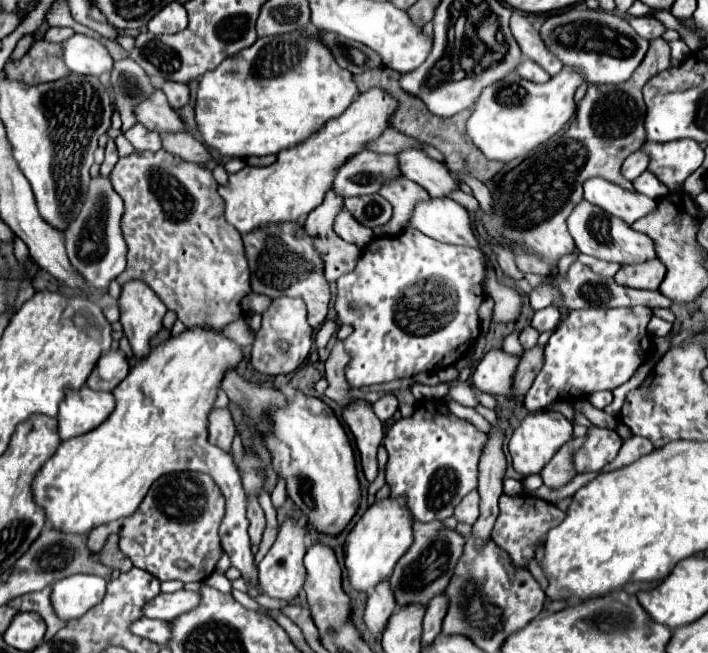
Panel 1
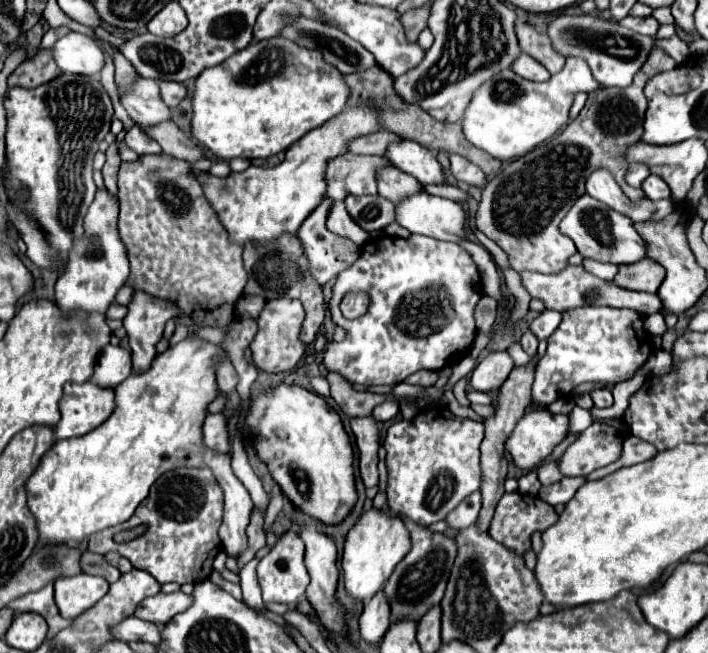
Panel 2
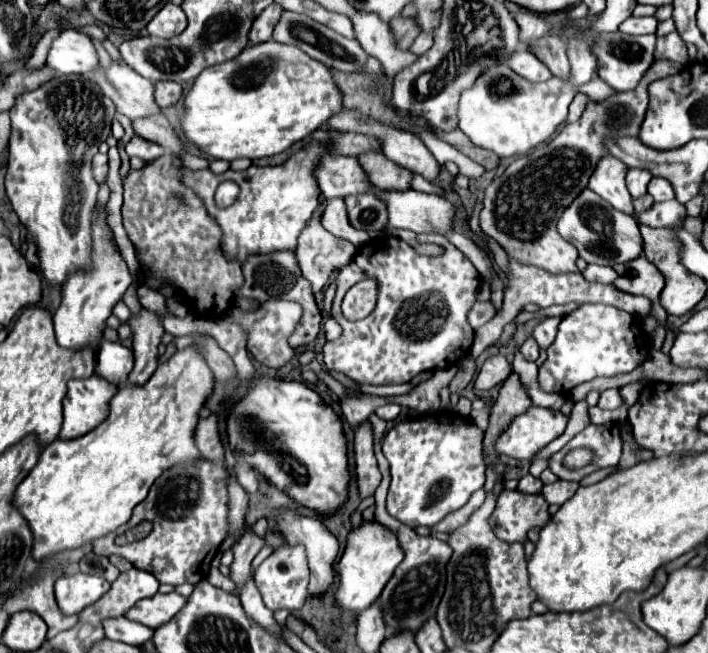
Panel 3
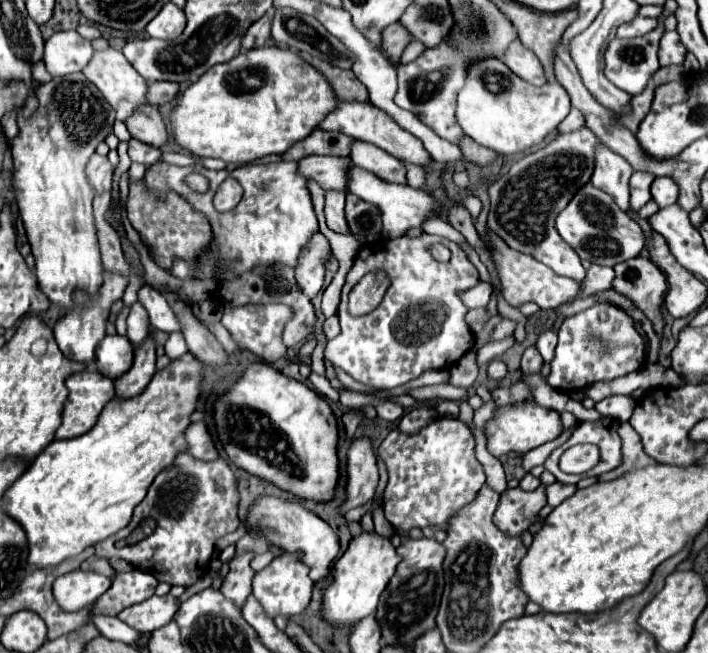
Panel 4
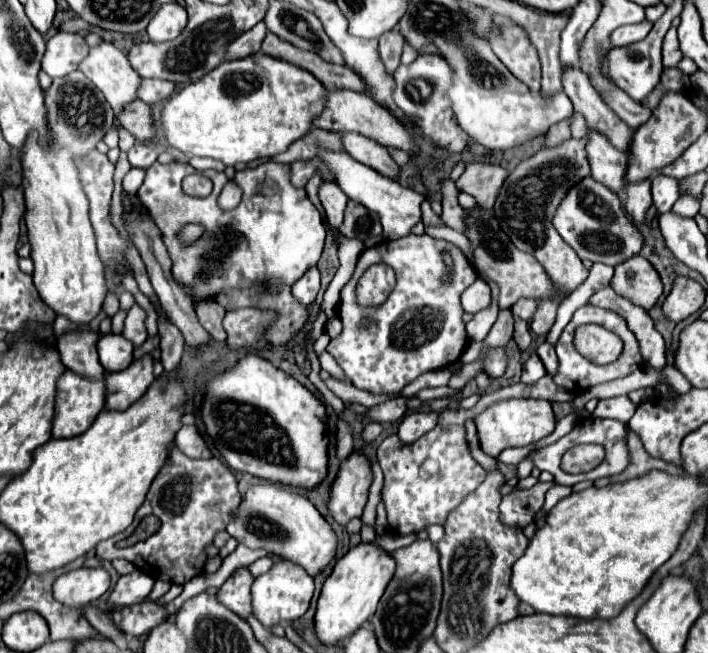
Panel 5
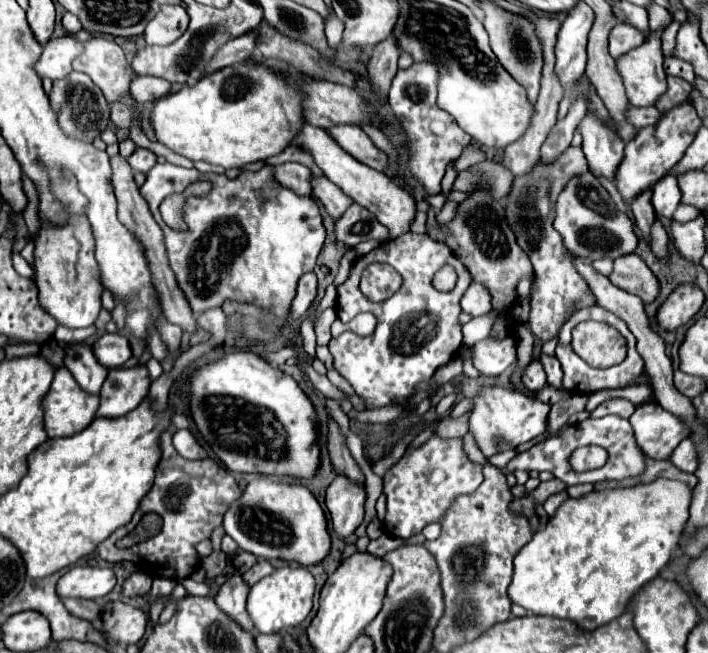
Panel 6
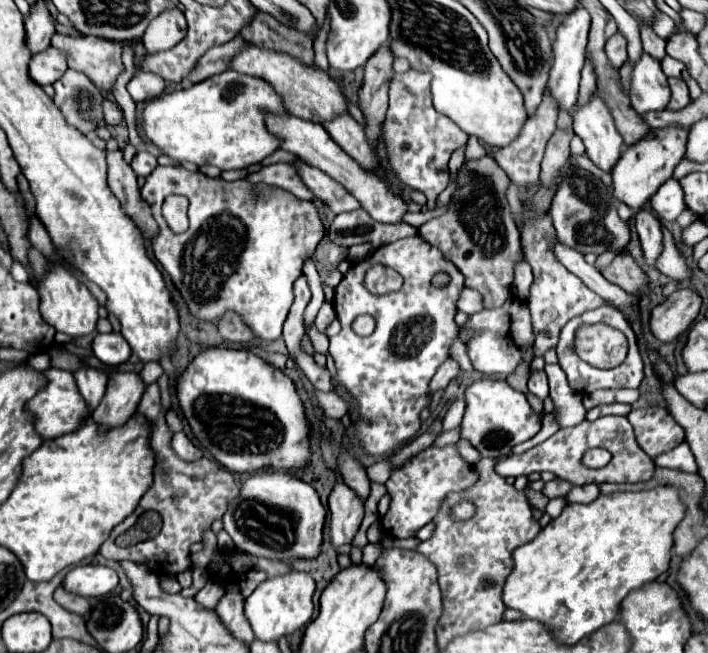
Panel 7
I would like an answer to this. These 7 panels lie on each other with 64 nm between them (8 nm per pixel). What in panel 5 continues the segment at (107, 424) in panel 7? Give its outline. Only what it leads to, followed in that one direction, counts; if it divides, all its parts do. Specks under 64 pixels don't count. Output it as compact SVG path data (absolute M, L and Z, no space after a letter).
M150 354L134 360L126 370L106 374L106 408L126 410L130 404L140 400L154 382L152 374L154 360Z

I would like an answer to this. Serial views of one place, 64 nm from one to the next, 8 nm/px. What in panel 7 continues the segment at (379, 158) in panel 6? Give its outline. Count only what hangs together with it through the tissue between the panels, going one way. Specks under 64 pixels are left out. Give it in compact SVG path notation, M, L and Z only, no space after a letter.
M342 114L332 122L324 122L324 128L328 130L330 138L348 154L352 156L362 168L374 170L380 166L380 156L372 156L372 146L368 144L368 138L364 136L364 130L360 124L350 116Z

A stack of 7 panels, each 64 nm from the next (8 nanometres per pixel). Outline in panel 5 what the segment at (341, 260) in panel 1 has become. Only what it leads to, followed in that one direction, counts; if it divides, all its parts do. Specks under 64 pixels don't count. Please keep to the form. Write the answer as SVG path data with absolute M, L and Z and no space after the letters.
M308 268L308 274L304 272L304 276L300 276L300 280L296 280L296 284L292 286L292 294L296 296L296 300L300 300L306 306L314 302L318 290L320 290L318 268Z

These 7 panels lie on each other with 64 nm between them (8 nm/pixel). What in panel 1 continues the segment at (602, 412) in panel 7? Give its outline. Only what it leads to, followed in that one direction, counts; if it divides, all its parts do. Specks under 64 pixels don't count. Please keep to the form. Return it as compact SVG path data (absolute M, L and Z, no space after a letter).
M594 392L594 394L590 394L588 396L588 400L596 406L596 408L604 408L604 406L608 406L610 402L612 402L612 392Z

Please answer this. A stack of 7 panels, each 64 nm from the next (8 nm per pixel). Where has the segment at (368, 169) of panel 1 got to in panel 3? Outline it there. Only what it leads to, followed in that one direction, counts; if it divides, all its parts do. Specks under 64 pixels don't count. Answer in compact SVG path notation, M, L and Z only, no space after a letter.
M326 154L316 168L316 180L320 184L324 200L346 198L350 194L366 194L370 178L360 166L356 156Z

